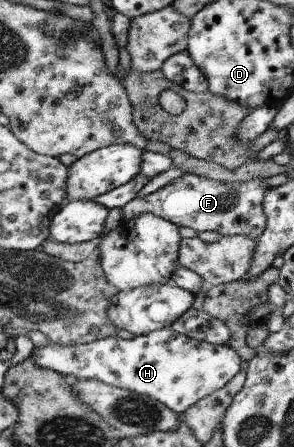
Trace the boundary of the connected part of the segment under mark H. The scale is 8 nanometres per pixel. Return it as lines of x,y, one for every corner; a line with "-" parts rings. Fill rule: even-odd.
170,328
140,334
129,340
112,336
80,345
49,343
34,347
31,358
38,367
55,371
61,376
80,380
95,379
148,396
179,415
195,401
220,389
232,379
241,362
229,346
187,338

